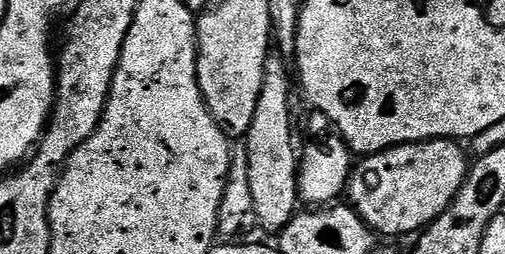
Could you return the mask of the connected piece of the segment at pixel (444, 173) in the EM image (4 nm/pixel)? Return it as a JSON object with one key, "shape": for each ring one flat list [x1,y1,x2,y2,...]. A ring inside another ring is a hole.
{"shape":[[422,140,416,144,399,144,395,148,387,148,384,152,375,152,358,161,351,173,351,179,345,189,352,208,360,218,374,228,380,237,407,236,410,232,422,233,427,225,439,219,455,200,455,195,467,181,469,159,463,153,464,145,454,140]]}

